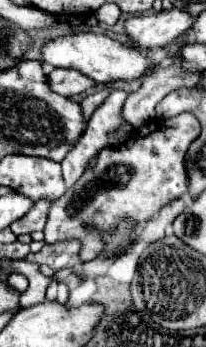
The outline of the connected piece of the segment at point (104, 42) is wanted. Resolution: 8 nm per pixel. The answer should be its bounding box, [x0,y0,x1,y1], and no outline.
[40,32,152,84]

